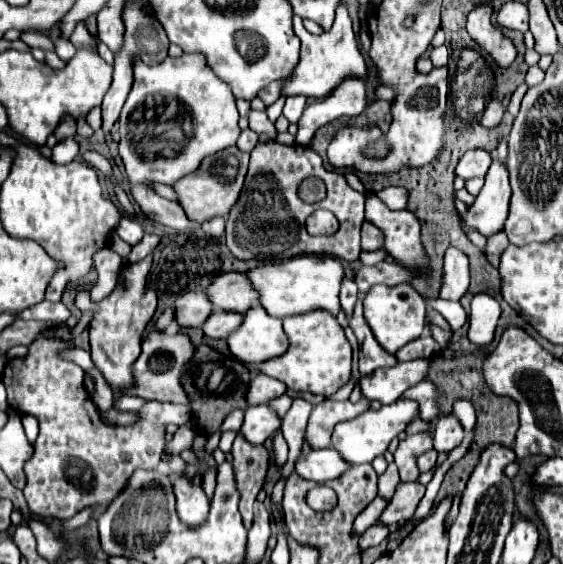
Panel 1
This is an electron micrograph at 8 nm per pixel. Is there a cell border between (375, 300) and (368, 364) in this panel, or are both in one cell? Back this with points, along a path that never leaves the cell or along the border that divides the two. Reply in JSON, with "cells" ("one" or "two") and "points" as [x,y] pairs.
{"cells":"two","points":[[365,295],[363,299],[364,318],[380,346],[385,351],[390,352],[390,354],[395,355]]}

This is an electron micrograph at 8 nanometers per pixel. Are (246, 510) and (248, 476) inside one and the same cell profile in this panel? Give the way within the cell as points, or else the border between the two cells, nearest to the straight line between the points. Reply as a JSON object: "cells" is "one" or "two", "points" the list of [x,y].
{"cells":"one","points":[[248,493]]}

